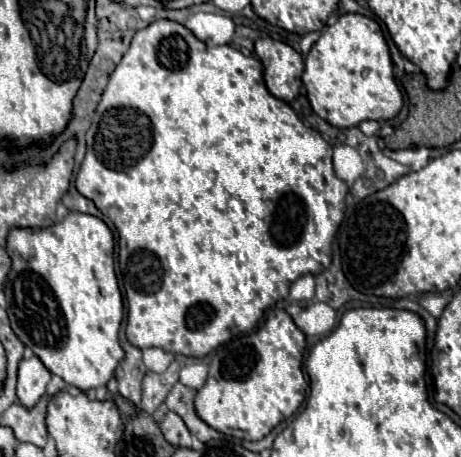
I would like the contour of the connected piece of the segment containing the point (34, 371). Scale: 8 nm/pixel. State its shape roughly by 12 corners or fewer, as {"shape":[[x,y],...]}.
{"shape":[[37,359],[19,365],[17,399],[35,407],[51,373]]}

